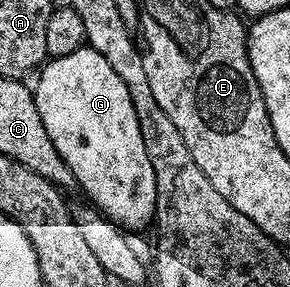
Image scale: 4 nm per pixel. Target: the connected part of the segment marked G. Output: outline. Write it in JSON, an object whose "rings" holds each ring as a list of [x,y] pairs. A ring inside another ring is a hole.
{"rings":[[[90,46],[73,50],[72,56],[56,56],[42,65],[35,93],[37,114],[45,122],[57,154],[69,166],[76,185],[88,201],[98,208],[108,220],[123,230],[143,228],[152,223],[155,215],[155,175],[153,166],[147,161],[145,146],[139,143],[139,123],[137,110],[131,109],[133,98],[129,98],[129,89],[121,83],[121,77],[113,66],[105,62]]]}

